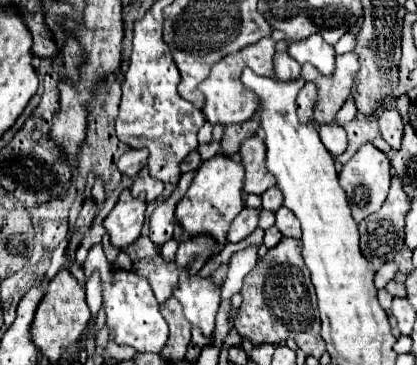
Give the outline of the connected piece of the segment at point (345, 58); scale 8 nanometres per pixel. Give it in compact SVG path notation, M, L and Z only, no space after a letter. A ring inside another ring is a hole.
M347 52L343 56L336 56L336 67L333 76L321 76L313 66L305 64L301 68L301 80L313 82L319 90L319 100L313 110L315 124L331 124L335 114L341 110L345 98L351 92L353 74L359 70L359 62L355 52Z

